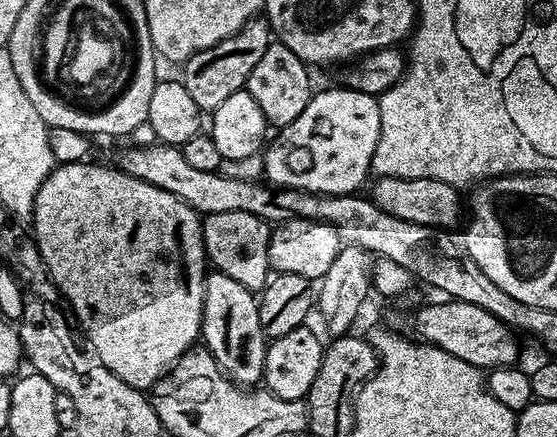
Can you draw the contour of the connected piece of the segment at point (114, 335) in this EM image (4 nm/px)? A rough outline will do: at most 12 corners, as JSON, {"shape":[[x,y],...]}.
{"shape":[[55,164],[32,236],[94,354],[153,390],[202,332],[200,214]]}

